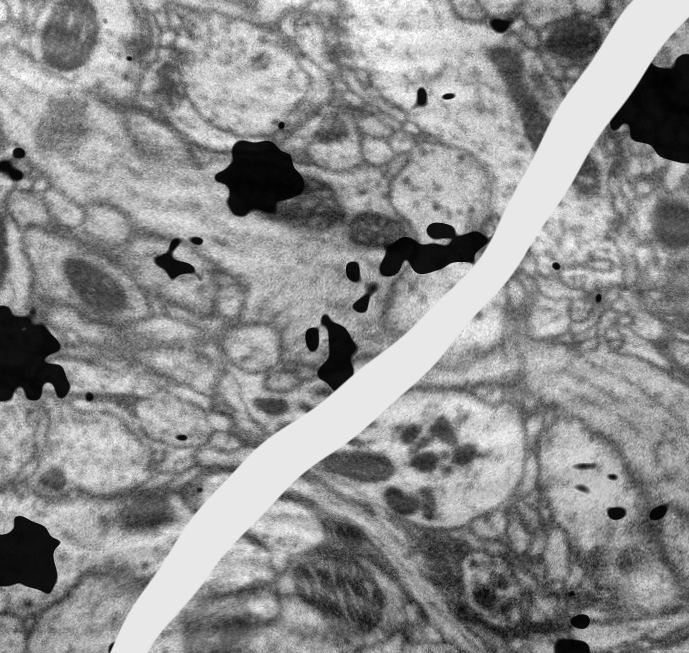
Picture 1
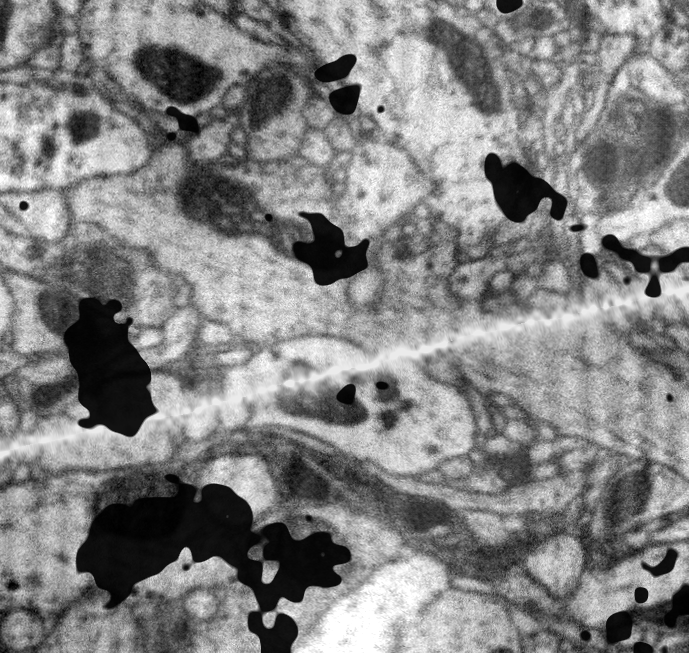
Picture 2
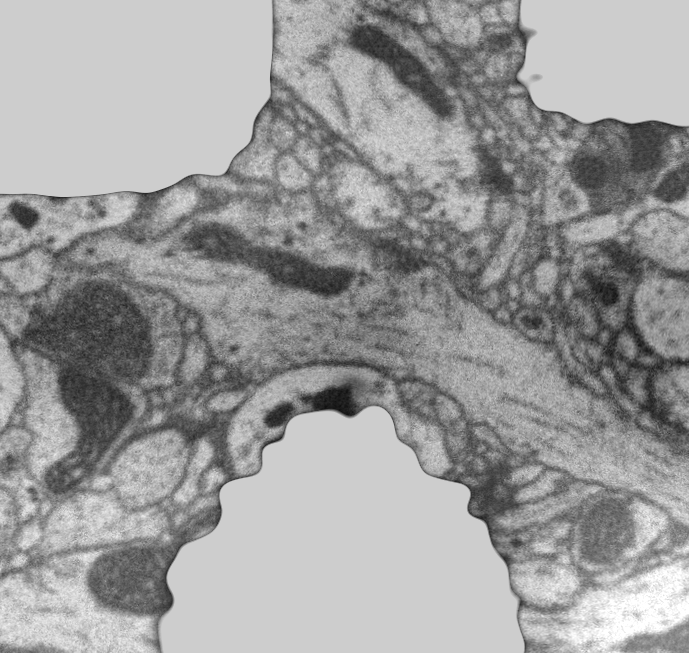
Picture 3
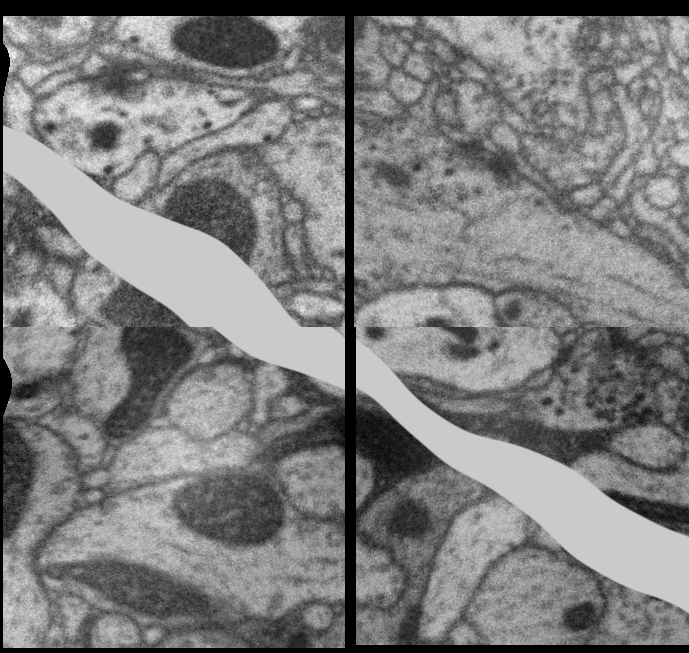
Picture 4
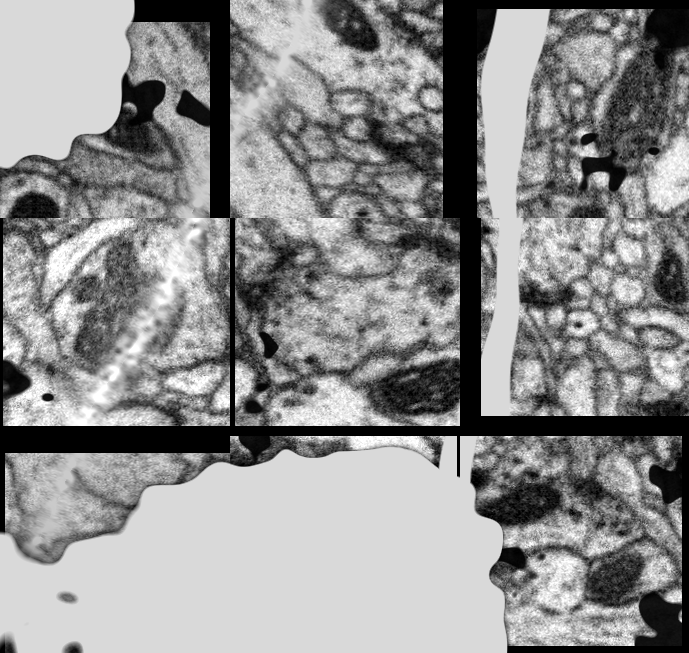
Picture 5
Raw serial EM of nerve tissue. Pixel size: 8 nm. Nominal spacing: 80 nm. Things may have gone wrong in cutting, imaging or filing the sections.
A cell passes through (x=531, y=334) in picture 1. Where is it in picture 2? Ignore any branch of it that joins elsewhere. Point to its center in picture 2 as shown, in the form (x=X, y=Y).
(x=467, y=281)

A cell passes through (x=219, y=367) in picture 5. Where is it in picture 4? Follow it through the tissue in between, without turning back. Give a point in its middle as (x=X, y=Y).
(x=309, y=306)

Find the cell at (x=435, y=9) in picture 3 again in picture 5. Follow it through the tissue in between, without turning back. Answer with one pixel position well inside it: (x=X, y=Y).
(x=592, y=56)

